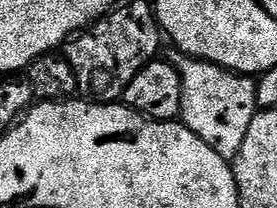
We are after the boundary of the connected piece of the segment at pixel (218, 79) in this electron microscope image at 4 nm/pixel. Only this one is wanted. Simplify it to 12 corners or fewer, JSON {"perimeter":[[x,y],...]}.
{"perimeter":[[182,57],[180,122],[232,161],[257,82]]}

